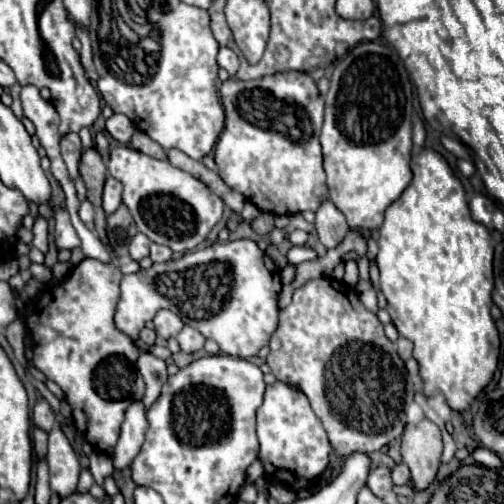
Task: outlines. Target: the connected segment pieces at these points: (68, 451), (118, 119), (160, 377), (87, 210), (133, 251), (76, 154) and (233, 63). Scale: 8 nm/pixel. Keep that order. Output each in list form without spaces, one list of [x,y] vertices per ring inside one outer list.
[[[54,426],[52,432],[48,434],[46,458],[50,466],[50,488],[58,492],[62,498],[72,494],[78,484],[80,464],[70,440],[60,430],[60,426]]]
[[[112,114],[112,116],[106,120],[106,130],[108,130],[108,134],[110,134],[114,140],[118,140],[118,142],[122,142],[122,144],[128,144],[136,128],[132,126],[132,122],[130,122],[124,114]]]
[[[142,352],[138,358],[138,370],[146,382],[146,394],[144,394],[143,402],[146,404],[146,411],[152,406],[152,402],[158,398],[162,384],[166,382],[166,364],[164,360]]]
[[[86,200],[80,204],[80,220],[90,228],[94,230],[94,210],[92,210],[92,204]]]
[[[136,234],[130,242],[130,256],[134,260],[140,260],[140,258],[148,256],[148,246],[150,246],[150,240],[144,234]]]
[[[68,134],[68,136],[64,136],[62,142],[60,142],[60,148],[62,148],[62,158],[64,158],[64,164],[66,164],[66,168],[68,168],[70,180],[76,180],[76,178],[78,178],[80,152],[82,152],[82,144],[80,144],[78,134]]]
[[[220,48],[220,52],[218,52],[218,64],[220,64],[230,76],[234,76],[234,74],[238,72],[240,60],[238,60],[238,56],[234,54],[234,50],[230,50],[230,48]]]

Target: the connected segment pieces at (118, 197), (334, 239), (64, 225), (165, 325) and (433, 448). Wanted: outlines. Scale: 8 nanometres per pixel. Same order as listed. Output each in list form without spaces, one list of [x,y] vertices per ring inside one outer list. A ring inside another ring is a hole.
[[[108,176],[106,182],[104,182],[104,192],[102,192],[102,208],[104,208],[104,214],[110,216],[118,210],[118,206],[122,204],[122,186],[116,178]]]
[[[330,200],[322,202],[322,206],[316,210],[316,224],[314,224],[314,228],[318,232],[320,244],[326,246],[328,250],[336,248],[344,240],[348,230],[350,230],[344,214]]]
[[[52,206],[54,210],[54,220],[56,220],[56,246],[58,248],[76,248],[80,246],[80,238],[74,230],[74,226],[70,224],[70,216],[68,216],[68,210],[64,206]]]
[[[160,310],[158,314],[156,314],[156,318],[154,318],[154,326],[156,326],[156,334],[158,336],[162,336],[162,338],[174,338],[174,336],[178,336],[178,332],[182,330],[182,320],[174,314],[174,312],[170,312],[170,310]]]
[[[424,418],[418,426],[404,430],[402,460],[410,468],[414,490],[426,490],[434,482],[440,466],[440,456],[442,436],[434,422]]]

